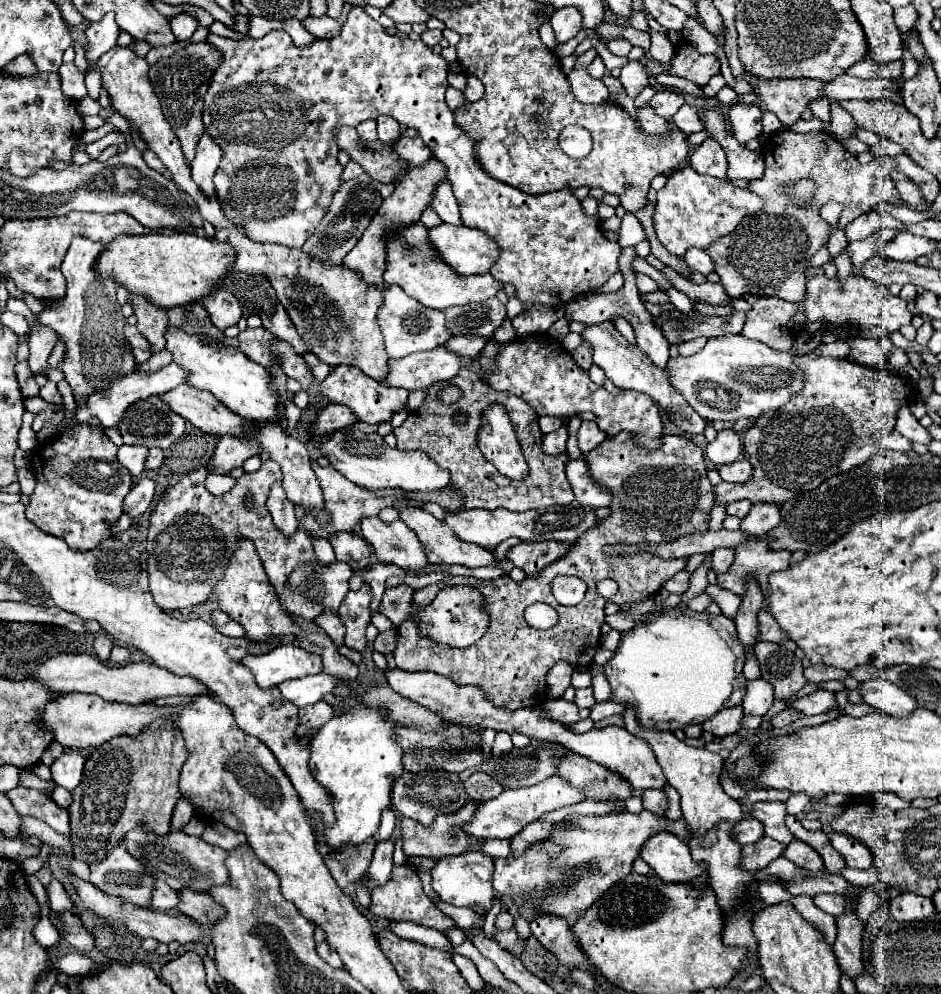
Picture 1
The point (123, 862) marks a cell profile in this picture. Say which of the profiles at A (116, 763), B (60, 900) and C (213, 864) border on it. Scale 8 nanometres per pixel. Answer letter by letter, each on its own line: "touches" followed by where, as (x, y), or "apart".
A: touches (107, 856)
B: apart
C: touches (139, 861)

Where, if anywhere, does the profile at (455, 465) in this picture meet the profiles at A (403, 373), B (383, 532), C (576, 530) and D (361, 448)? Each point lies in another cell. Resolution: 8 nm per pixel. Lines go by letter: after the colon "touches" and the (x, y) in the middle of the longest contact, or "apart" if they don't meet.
A: touches (453, 376)
B: apart
C: touches (516, 511)
D: touches (431, 459)

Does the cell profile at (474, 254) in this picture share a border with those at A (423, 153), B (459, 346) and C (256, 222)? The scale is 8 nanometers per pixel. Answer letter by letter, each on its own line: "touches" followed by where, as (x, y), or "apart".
A: apart
B: apart
C: touches (488, 238)

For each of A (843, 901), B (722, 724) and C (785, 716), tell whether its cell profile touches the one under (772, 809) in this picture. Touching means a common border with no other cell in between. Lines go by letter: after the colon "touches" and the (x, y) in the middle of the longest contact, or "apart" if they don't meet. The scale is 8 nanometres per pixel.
A: apart
B: apart
C: apart

